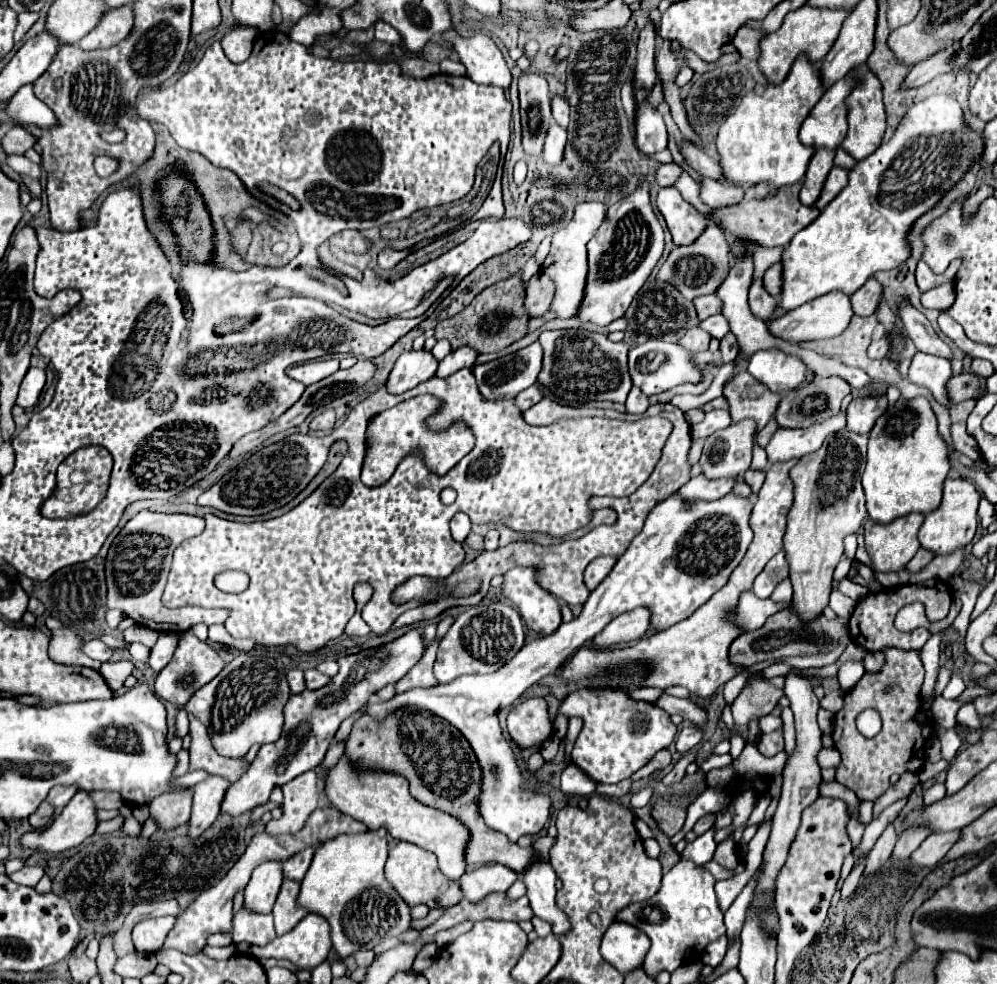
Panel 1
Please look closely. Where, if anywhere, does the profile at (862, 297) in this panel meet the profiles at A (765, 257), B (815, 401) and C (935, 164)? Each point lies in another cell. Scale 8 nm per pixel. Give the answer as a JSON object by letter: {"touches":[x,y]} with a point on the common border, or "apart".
{"A":"apart","B":"apart","C":{"touches":[861,286]}}

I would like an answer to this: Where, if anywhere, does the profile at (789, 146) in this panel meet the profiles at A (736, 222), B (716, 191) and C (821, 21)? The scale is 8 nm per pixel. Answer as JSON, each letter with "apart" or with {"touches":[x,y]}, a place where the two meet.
{"A":{"touches":[770,187]},"B":{"touches":[734,184]},"C":{"touches":[792,65]}}

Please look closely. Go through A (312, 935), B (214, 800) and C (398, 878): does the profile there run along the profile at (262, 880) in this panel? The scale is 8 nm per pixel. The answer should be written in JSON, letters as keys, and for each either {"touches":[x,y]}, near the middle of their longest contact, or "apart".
{"A":"apart","B":"apart","C":"apart"}

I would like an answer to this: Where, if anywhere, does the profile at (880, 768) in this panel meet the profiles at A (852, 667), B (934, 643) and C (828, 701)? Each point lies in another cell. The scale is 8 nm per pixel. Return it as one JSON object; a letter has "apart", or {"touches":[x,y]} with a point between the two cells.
{"A":{"touches":[855,684]},"B":{"touches":[922,666]},"C":{"touches":[842,703]}}

